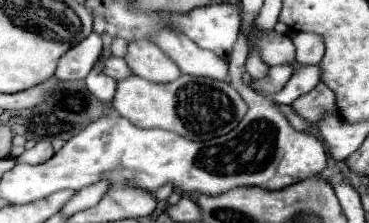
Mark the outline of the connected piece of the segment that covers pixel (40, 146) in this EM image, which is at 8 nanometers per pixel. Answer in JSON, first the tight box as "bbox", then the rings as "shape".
{"bbox":[16,137,54,165],"shape":[[[44,137],[44,139],[40,139],[32,149],[24,151],[16,161],[20,161],[20,163],[30,163],[30,165],[38,165],[38,163],[48,161],[52,155],[54,155],[54,149],[52,149],[51,140],[48,137]]]}

